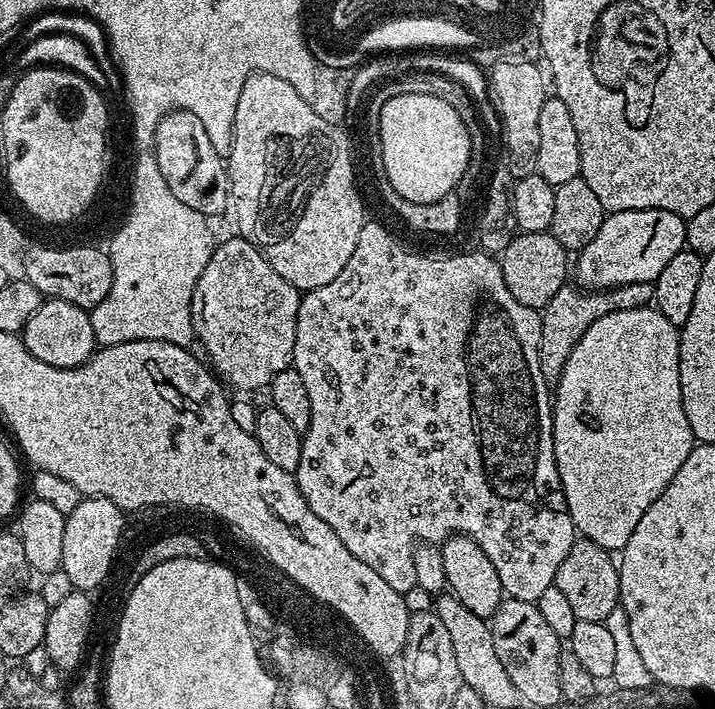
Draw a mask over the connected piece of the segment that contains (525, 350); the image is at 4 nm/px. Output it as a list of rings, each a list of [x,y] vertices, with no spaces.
[[[365,222],[358,234],[358,242],[354,245],[354,254],[350,254],[350,262],[346,262],[346,266],[342,266],[340,273],[330,282],[326,282],[326,286],[318,286],[314,290],[301,295],[291,367],[296,368],[298,374],[302,374],[302,382],[306,382],[306,394],[310,394],[310,426],[302,433],[304,437],[302,442],[302,462],[298,462],[298,470],[294,475],[296,484],[302,490],[310,510],[314,510],[314,514],[318,514],[318,518],[322,518],[322,522],[326,522],[326,526],[330,526],[330,530],[334,530],[334,534],[338,534],[338,538],[342,538],[342,542],[346,545],[346,550],[350,550],[350,554],[354,554],[354,558],[366,562],[366,566],[370,566],[370,570],[374,570],[374,574],[379,574],[389,586],[394,586],[394,590],[398,590],[403,594],[406,590],[410,590],[410,586],[416,584],[414,554],[418,542],[439,545],[447,540],[448,537],[459,534],[471,536],[474,542],[478,542],[478,546],[482,546],[482,550],[486,550],[486,558],[490,558],[490,562],[494,562],[494,570],[498,570],[498,578],[502,578],[505,597],[535,604],[538,598],[542,598],[545,590],[550,590],[554,587],[558,566],[562,566],[562,562],[566,559],[566,554],[570,554],[570,546],[578,539],[578,533],[568,513],[562,482],[558,478],[558,466],[554,458],[550,385],[542,378],[542,370],[538,366],[540,312],[530,306],[522,306],[522,302],[518,302],[518,298],[514,298],[514,294],[510,294],[509,288],[506,287],[506,278],[502,278],[502,270],[499,263],[491,255],[485,254],[480,250],[475,251],[460,252],[457,256],[423,256],[420,252],[411,252],[410,249],[403,248],[392,237],[390,229],[383,228],[380,224]]]

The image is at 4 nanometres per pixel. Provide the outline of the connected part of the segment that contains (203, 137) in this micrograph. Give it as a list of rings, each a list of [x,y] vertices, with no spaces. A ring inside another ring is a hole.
[[[174,108],[167,112],[156,124],[151,151],[158,162],[162,178],[166,178],[168,195],[171,199],[190,206],[190,210],[200,212],[205,218],[213,218],[230,204],[228,195],[228,170],[225,157],[214,150],[206,126],[194,118],[185,108]]]

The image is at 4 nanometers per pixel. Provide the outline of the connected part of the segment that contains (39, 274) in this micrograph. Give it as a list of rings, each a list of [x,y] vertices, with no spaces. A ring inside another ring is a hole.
[[[82,242],[74,243],[74,250],[69,252],[53,252],[36,249],[28,256],[23,279],[30,282],[30,286],[38,286],[38,290],[45,298],[74,302],[74,306],[91,310],[110,294],[114,282],[114,270],[103,247],[91,248]]]

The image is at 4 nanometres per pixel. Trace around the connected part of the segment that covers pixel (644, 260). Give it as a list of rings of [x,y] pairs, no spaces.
[[[670,210],[609,212],[594,238],[578,253],[574,276],[588,290],[617,288],[630,282],[654,282],[674,254],[685,251],[686,220]]]

